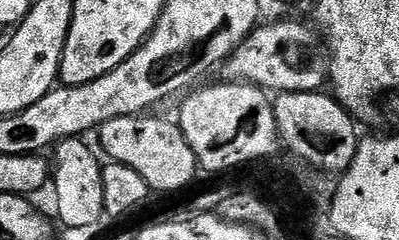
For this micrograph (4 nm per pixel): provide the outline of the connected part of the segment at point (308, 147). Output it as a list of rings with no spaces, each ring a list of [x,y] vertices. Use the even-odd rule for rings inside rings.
[[[324,91],[282,92],[273,100],[280,143],[319,171],[343,174],[357,153],[358,121],[332,95]],[[286,144],[286,145],[285,145]]]

